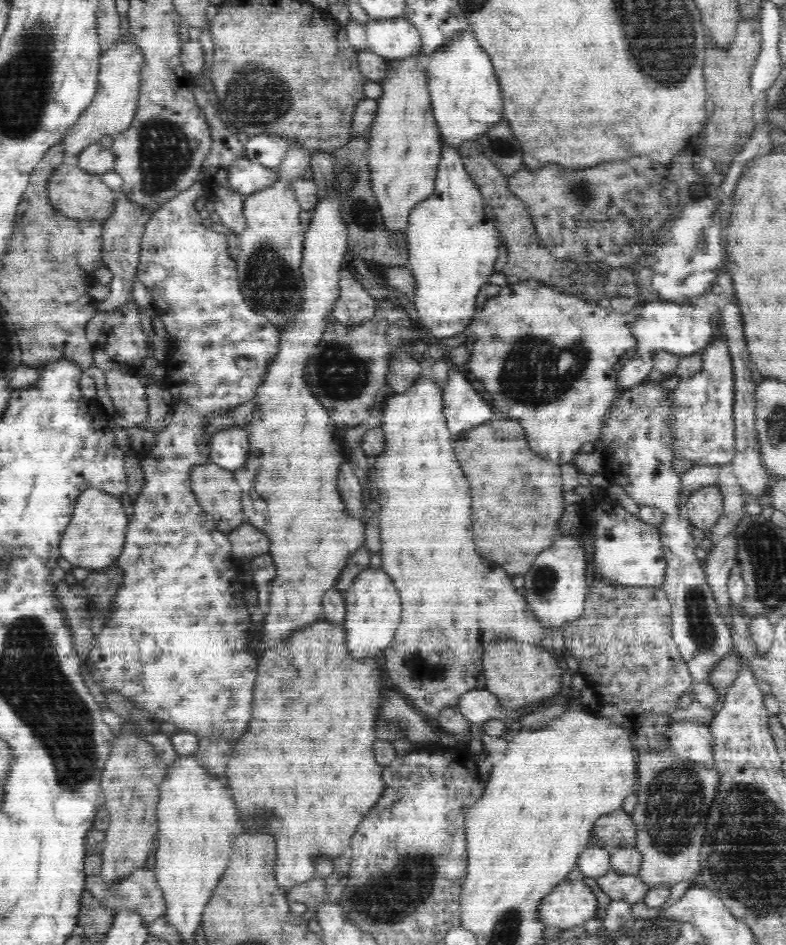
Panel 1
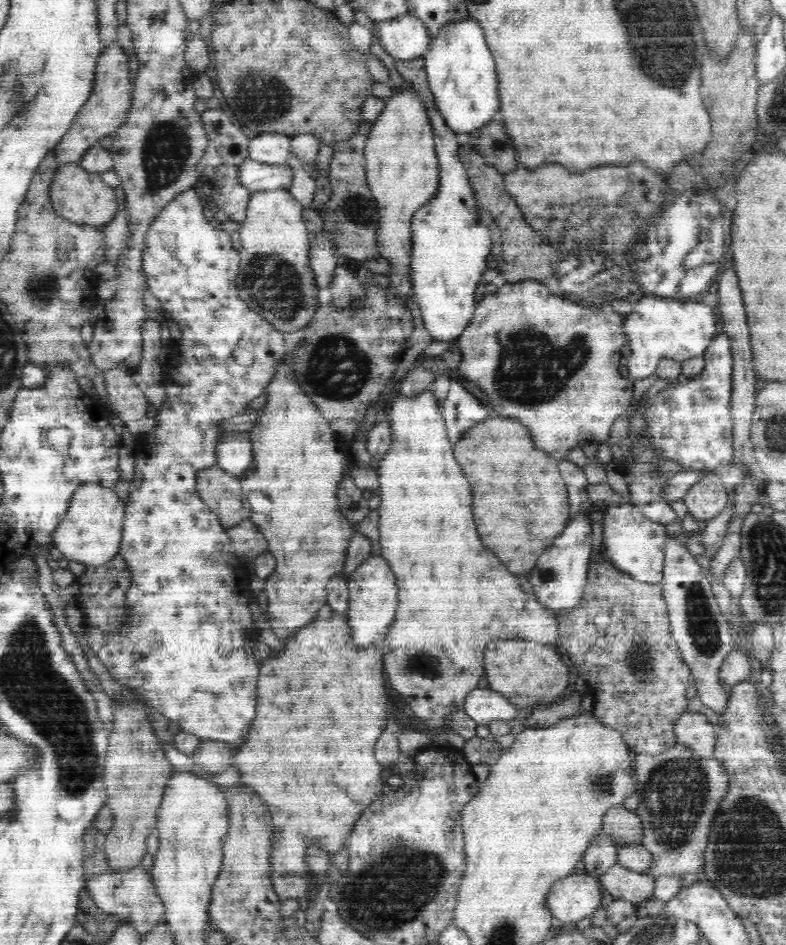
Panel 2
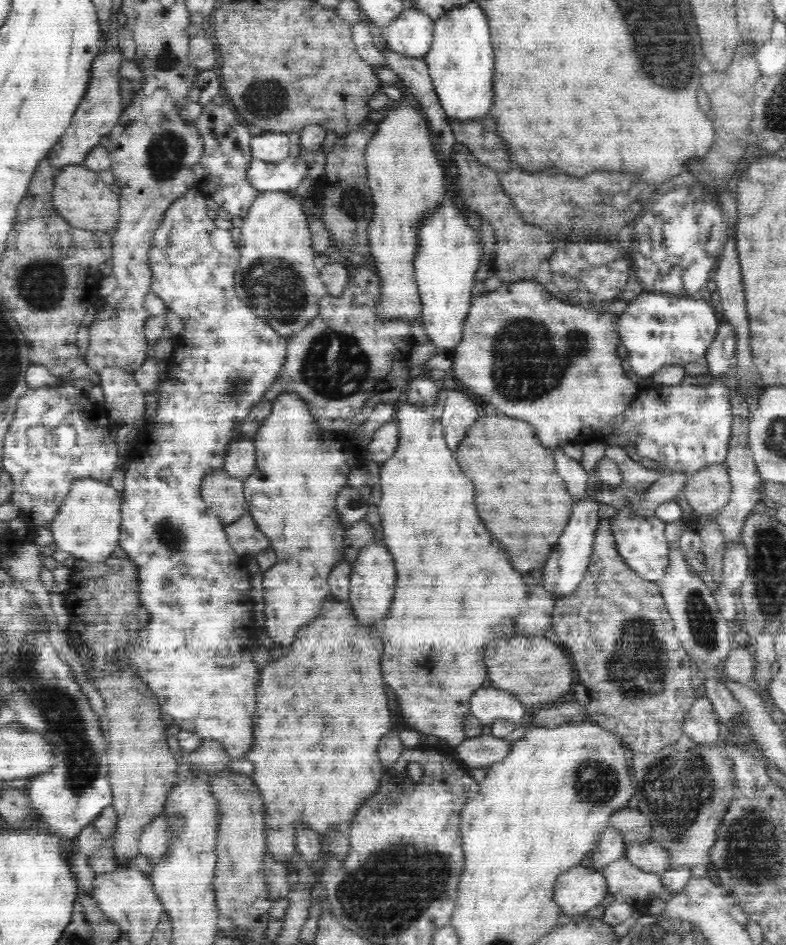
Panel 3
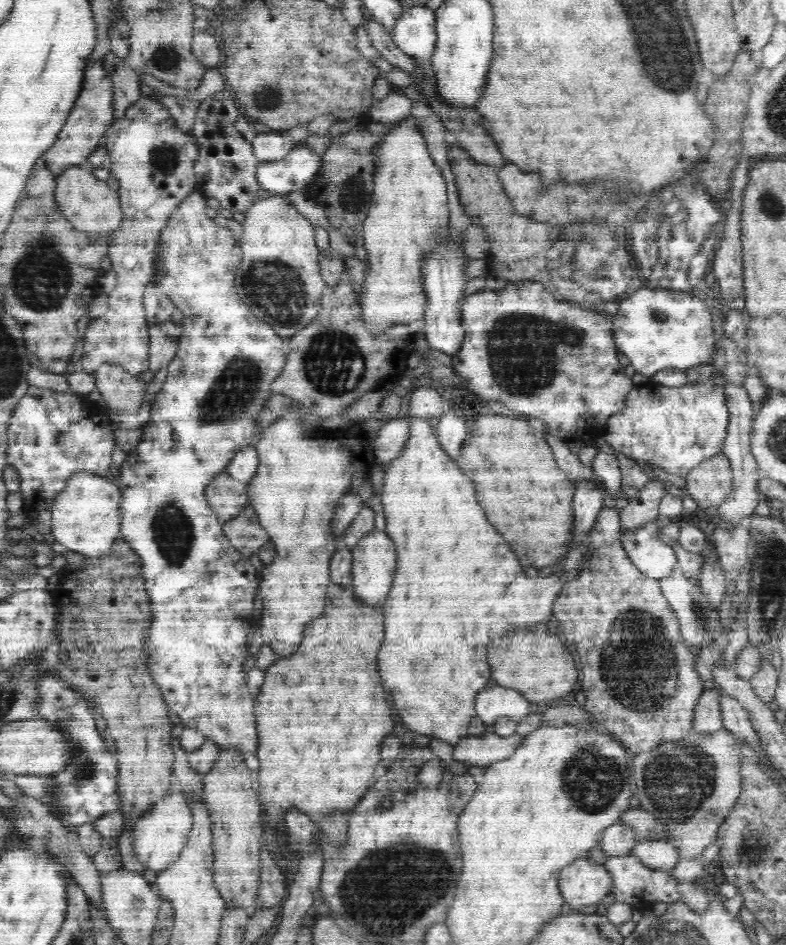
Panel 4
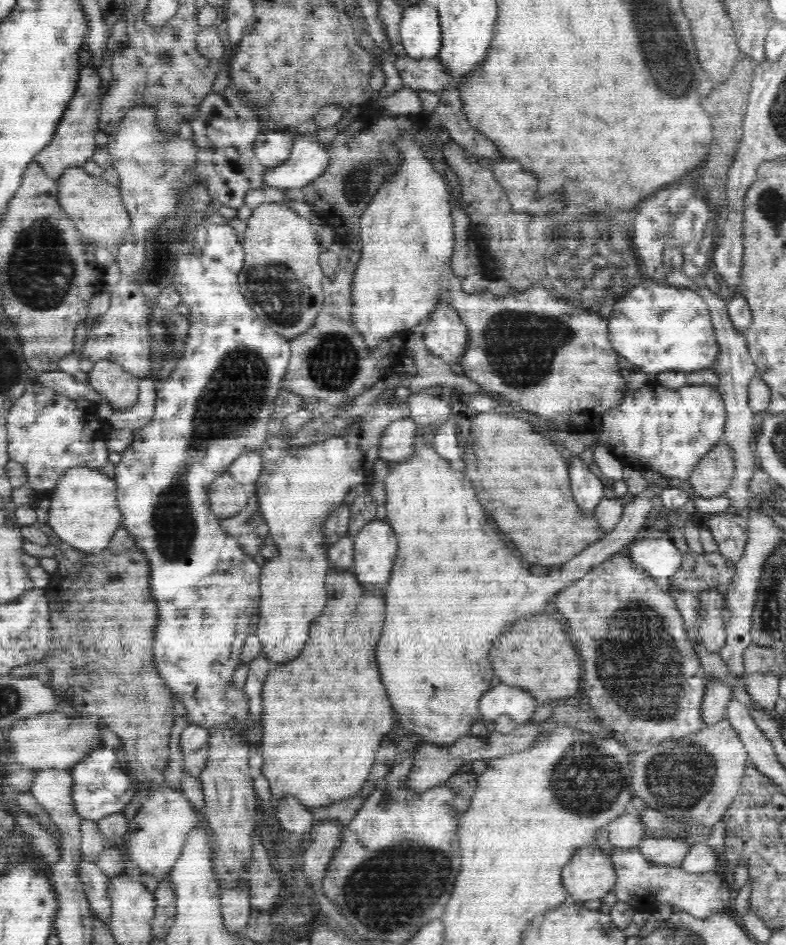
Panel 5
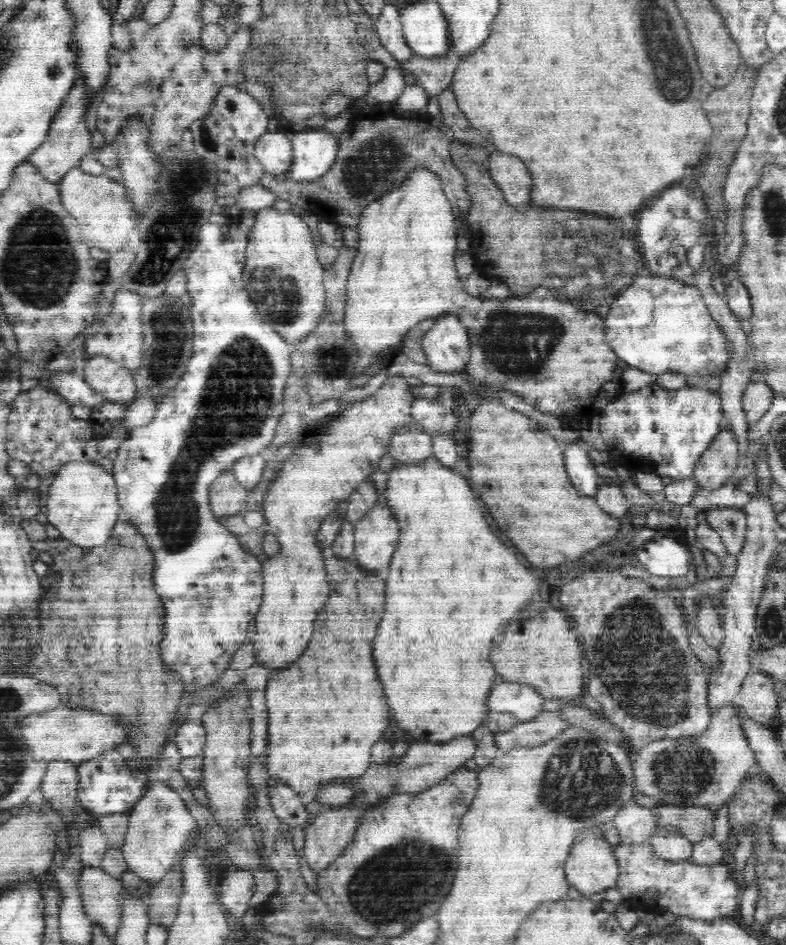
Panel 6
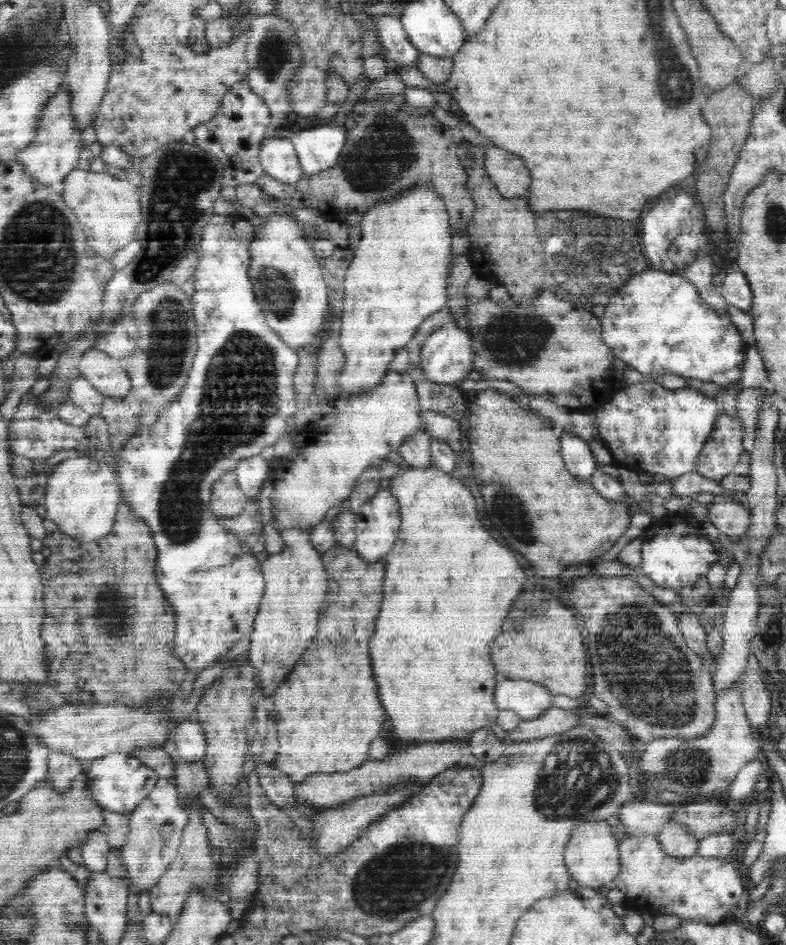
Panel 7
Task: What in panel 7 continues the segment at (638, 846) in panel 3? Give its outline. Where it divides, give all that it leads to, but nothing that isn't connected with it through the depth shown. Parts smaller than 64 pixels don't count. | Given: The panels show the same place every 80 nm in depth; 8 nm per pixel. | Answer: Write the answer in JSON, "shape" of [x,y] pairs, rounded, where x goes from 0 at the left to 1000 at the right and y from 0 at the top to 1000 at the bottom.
{"shape":[[[866,869],[846,870],[835,888],[840,890],[845,901],[858,907],[883,906],[891,893],[891,888],[882,885]]]}

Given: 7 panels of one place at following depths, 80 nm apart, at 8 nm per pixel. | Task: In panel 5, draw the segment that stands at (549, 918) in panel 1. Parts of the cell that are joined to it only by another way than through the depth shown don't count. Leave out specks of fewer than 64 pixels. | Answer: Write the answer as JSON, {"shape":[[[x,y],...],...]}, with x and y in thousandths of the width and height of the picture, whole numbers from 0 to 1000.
{"shape":[[[749,893],[735,897],[714,925],[723,949],[732,954],[767,950],[784,935],[785,924],[776,906]]]}

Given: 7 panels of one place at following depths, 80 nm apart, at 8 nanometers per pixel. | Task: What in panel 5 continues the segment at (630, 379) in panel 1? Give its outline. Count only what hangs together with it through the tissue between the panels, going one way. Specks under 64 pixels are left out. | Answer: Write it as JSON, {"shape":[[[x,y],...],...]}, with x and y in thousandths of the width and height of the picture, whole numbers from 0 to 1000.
{"shape":[[[840,297],[817,298],[780,320],[774,339],[774,360],[779,369],[826,396],[845,393],[908,390],[915,366],[897,317],[884,304],[859,305]]]}

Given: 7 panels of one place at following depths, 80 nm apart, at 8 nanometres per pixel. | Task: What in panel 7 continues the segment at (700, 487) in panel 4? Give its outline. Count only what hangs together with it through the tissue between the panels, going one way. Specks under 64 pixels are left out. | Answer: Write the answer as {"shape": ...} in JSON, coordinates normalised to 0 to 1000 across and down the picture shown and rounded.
{"shape":[[[917,435],[911,440],[908,454],[896,468],[884,497],[916,513],[919,506],[934,501],[936,491],[947,480],[944,463],[948,460],[943,443]]]}

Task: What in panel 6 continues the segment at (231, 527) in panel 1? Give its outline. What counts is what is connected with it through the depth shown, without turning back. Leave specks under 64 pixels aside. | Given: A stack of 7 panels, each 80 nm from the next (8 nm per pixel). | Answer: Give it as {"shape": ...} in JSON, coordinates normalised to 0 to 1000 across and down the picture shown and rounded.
{"shape":[[[294,497],[285,498],[268,512],[266,525],[272,546],[280,548],[303,544],[313,538],[316,523],[317,521],[308,515]]]}

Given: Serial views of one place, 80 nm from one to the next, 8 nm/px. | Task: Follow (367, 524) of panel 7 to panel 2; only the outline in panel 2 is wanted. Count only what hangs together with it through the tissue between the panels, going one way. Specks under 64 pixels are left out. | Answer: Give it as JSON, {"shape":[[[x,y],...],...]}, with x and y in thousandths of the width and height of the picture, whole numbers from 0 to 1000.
{"shape":[[[467,588],[462,597],[443,612],[444,642],[441,652],[450,662],[450,673],[455,673],[455,681],[476,681],[476,677],[489,679],[491,675],[491,660],[501,656],[501,643],[506,643],[506,622],[504,612],[494,599],[490,590]]]}

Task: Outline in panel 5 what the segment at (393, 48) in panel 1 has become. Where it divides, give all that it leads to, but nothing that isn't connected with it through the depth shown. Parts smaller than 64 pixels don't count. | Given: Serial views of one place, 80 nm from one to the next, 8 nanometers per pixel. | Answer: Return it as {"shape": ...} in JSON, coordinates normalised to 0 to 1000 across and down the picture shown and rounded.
{"shape":[[[542,3],[517,8],[509,23],[509,41],[518,59],[529,62],[556,60],[562,51],[561,32],[556,8]]]}

